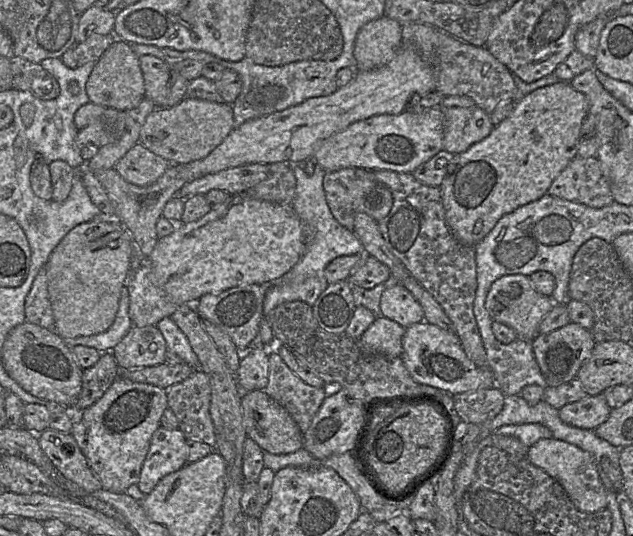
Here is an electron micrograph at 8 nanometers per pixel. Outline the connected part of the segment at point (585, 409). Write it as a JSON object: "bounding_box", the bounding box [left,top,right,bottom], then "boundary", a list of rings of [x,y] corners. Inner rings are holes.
{"bounding_box":[559,393,611,430],"boundary":[[[600,393],[595,396],[588,395],[577,402],[566,404],[559,409],[559,417],[568,425],[595,430],[608,419],[611,410],[605,396]]]}

